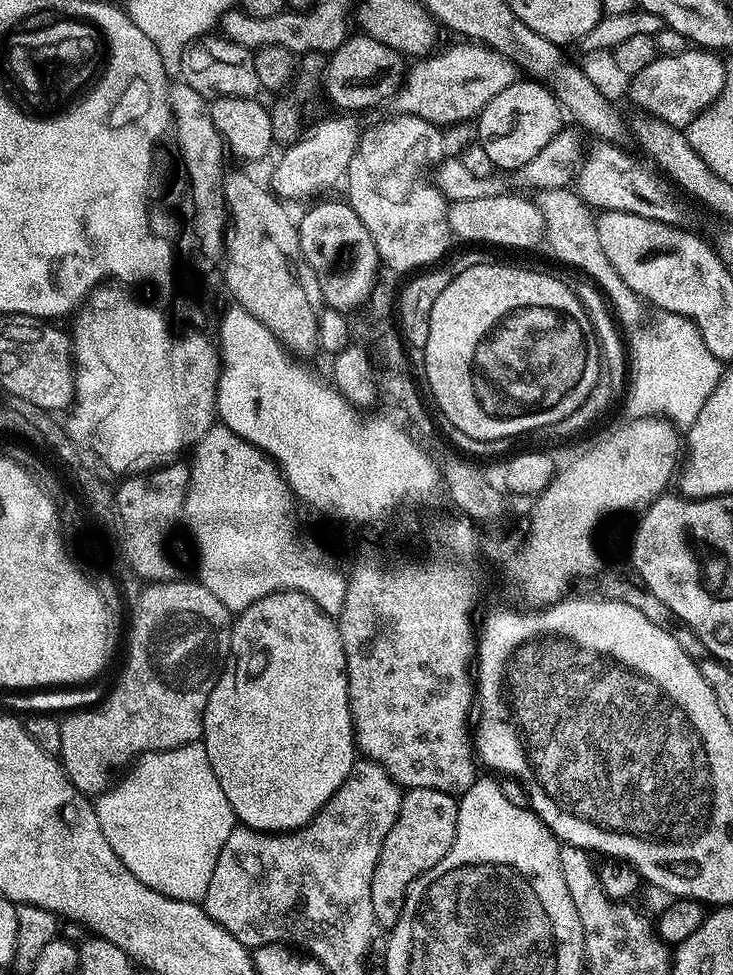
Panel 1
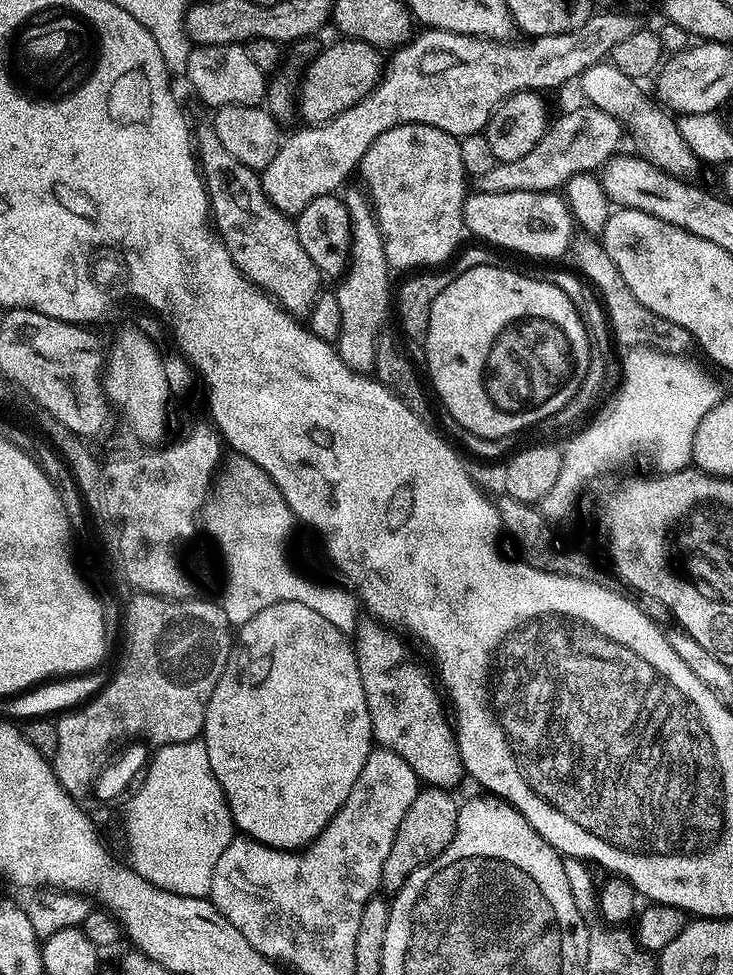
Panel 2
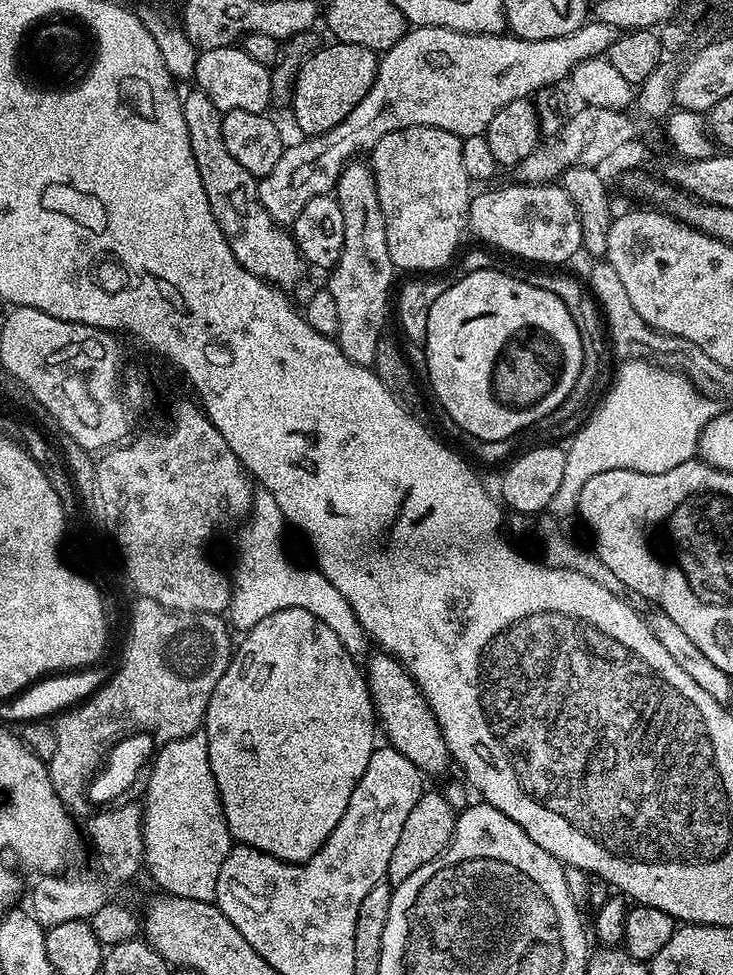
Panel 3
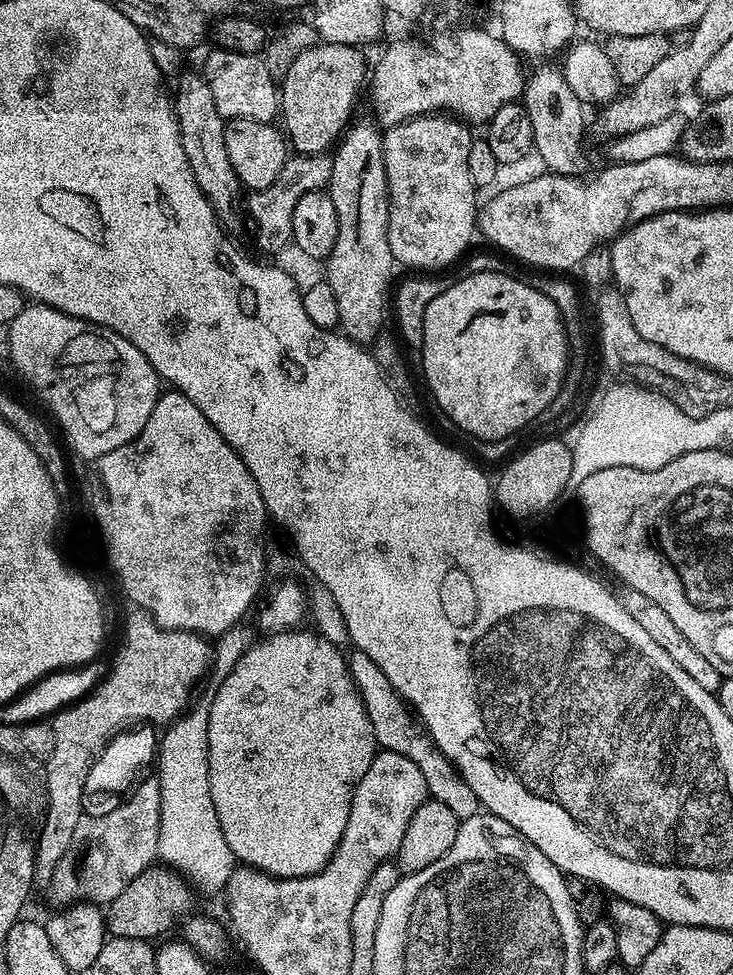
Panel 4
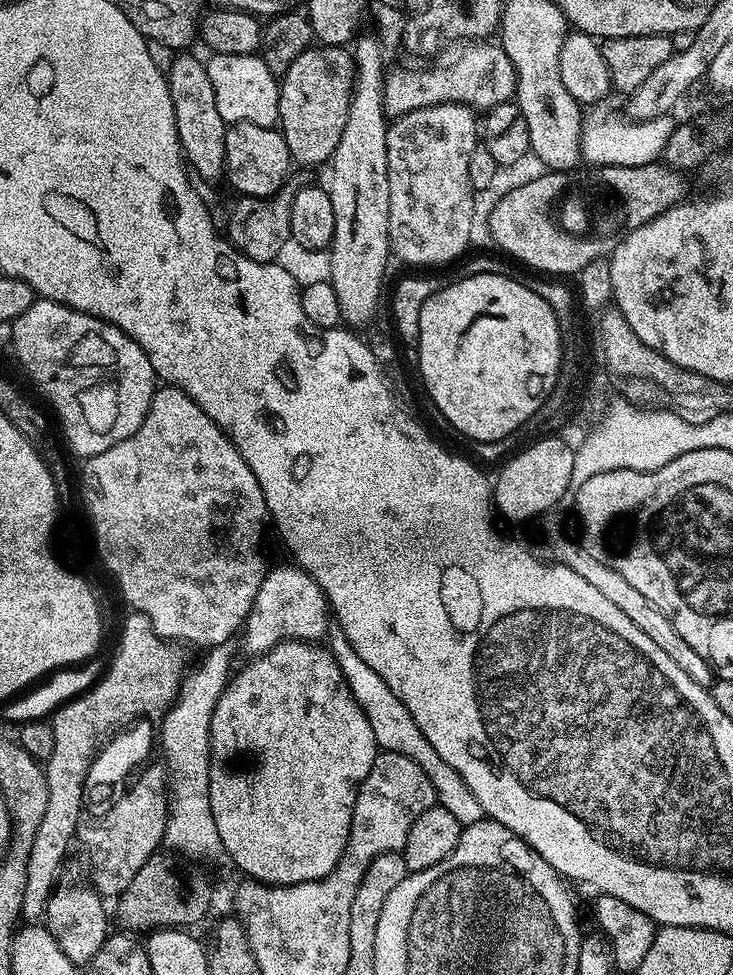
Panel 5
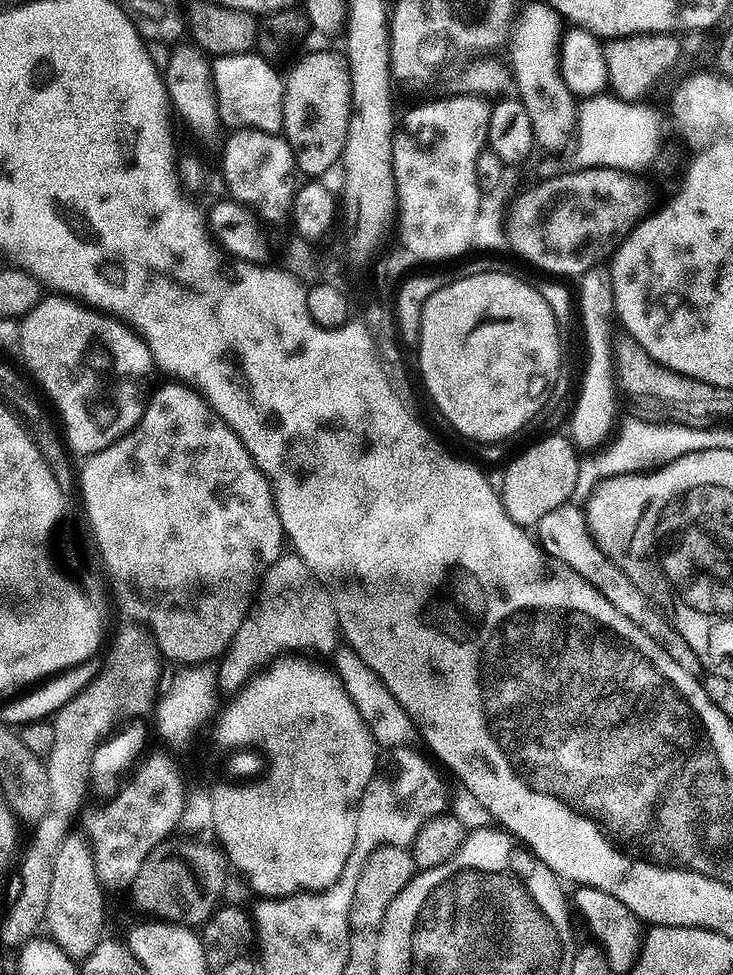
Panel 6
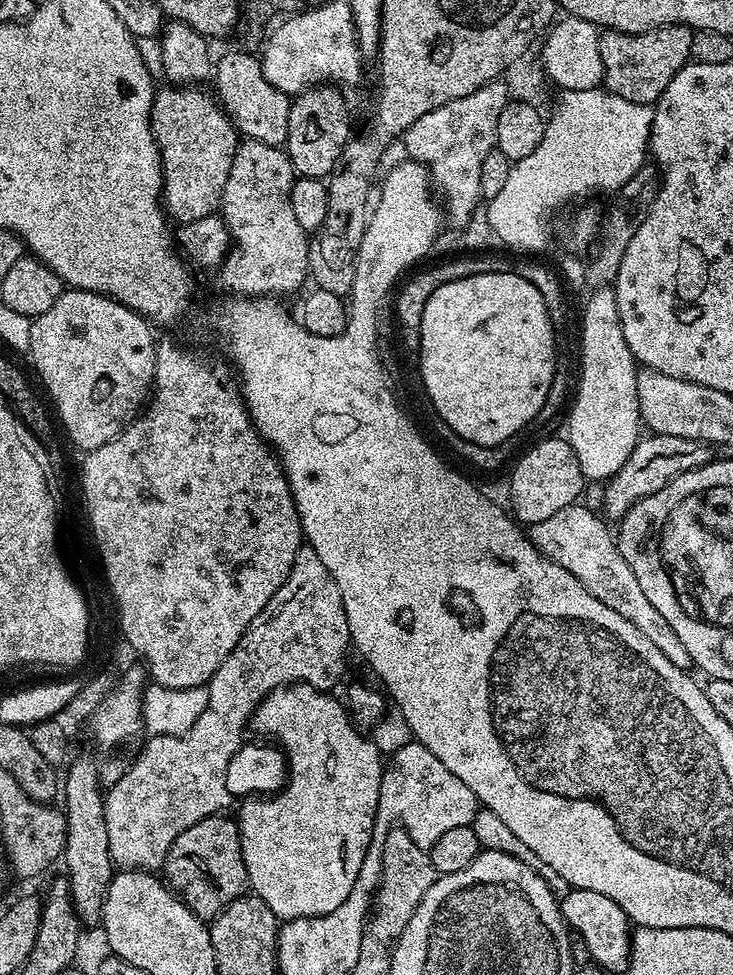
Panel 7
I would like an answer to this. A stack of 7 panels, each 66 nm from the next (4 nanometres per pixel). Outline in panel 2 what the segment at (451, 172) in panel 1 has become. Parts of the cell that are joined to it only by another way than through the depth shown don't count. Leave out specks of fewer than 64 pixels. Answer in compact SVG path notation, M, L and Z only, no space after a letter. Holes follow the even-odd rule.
M591 106L572 108L565 116L551 121L548 131L523 158L514 162L498 162L494 170L475 177L475 191L486 194L506 194L507 192L556 192L563 189L575 175L595 173L617 155L622 137L620 123L610 114Z

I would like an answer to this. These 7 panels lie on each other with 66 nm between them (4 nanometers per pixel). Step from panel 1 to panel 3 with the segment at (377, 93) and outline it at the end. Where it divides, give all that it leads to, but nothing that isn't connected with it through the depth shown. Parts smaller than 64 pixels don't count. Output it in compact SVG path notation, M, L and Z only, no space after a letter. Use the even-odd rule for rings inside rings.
M325 43L300 68L292 95L292 119L305 137L329 132L370 90L376 80L377 53L357 44Z

